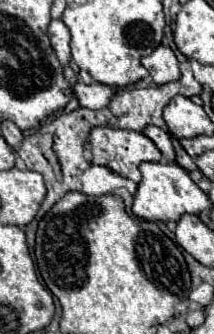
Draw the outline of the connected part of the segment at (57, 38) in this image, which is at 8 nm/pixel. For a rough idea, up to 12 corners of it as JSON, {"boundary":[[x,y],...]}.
{"boundary":[[62,20],[48,26],[50,42],[62,66],[70,56],[70,32]]}

